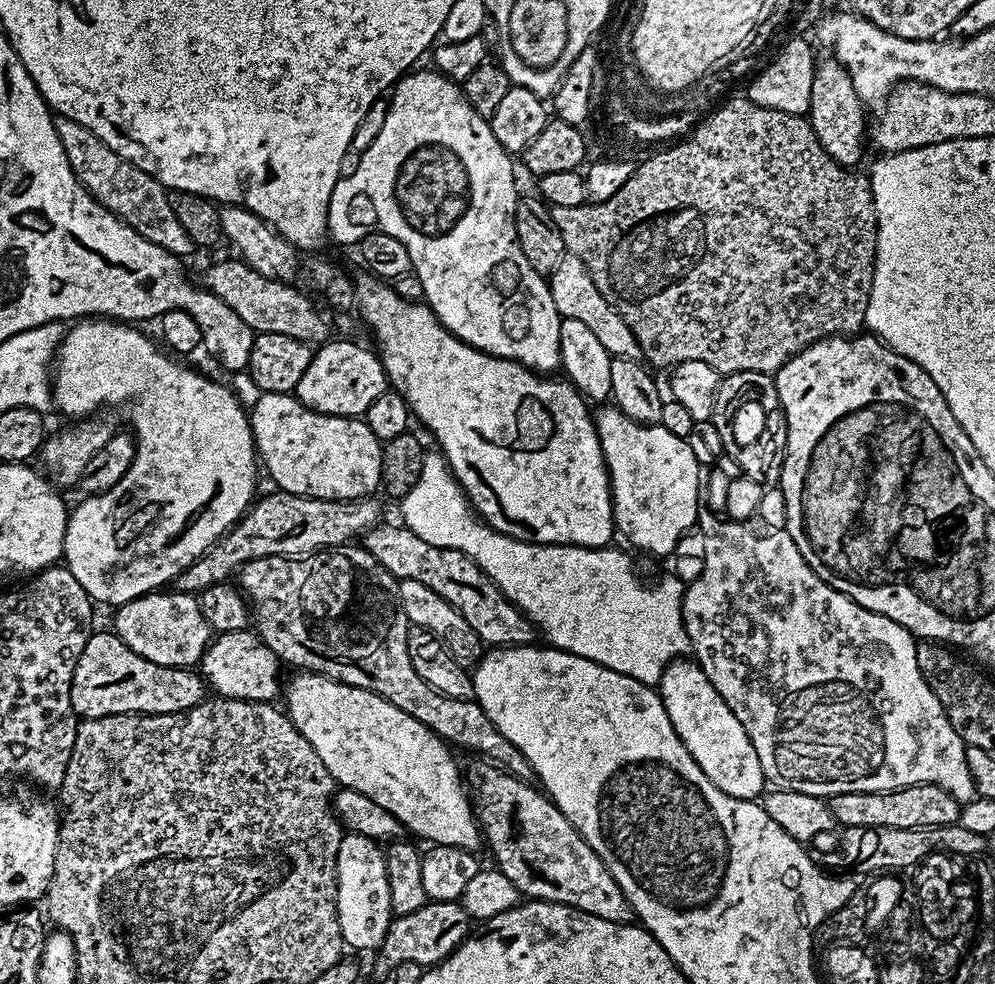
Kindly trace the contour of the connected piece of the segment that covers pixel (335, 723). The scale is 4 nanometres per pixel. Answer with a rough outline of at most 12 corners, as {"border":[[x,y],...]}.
{"border":[[301,671],[286,715],[337,785],[429,845],[481,847],[453,749]]}

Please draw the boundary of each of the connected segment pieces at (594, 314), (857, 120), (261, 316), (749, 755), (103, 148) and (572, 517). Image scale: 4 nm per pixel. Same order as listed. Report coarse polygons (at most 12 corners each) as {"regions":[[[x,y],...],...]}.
{"regions":[[[582,258],[547,277],[563,319],[577,319],[611,357],[641,359],[630,326],[602,298]],[[835,58],[815,65],[806,118],[822,150],[855,169],[865,105]],[[220,260],[203,287],[253,333],[319,346],[324,316],[291,283]],[[695,661],[664,668],[667,717],[706,778],[756,800],[762,764]],[[55,117],[82,186],[142,238],[187,258],[168,192],[102,138]],[[355,277],[384,373],[476,515],[611,545],[589,401]]]}

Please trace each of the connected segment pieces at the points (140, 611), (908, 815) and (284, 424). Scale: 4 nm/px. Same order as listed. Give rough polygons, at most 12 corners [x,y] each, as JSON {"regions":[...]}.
{"regions":[[[153,590],[114,631],[163,668],[199,665],[214,639],[193,593]],[[933,784],[827,797],[837,825],[957,823],[961,801]],[[295,395],[250,408],[281,492],[357,500],[380,488],[382,441],[363,419]]]}

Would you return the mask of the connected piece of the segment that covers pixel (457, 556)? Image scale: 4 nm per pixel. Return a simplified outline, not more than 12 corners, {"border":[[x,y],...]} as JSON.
{"border":[[381,522],[363,548],[430,586],[485,646],[531,645],[532,621],[470,557]]}

